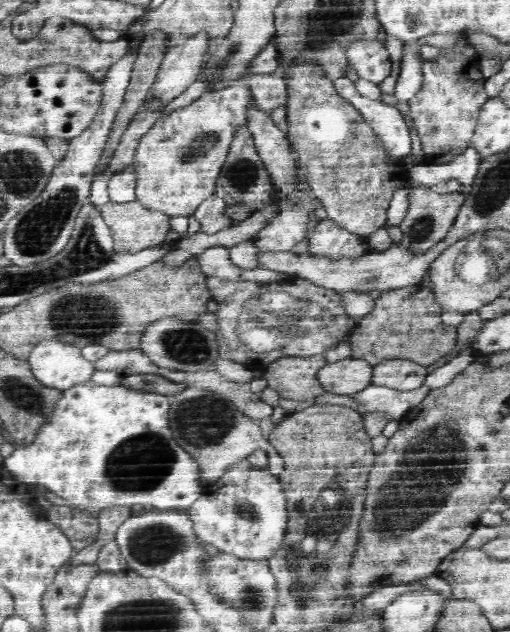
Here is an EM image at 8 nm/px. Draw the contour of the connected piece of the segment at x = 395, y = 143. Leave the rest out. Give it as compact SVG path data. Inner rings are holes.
M345 76L336 80L336 86L339 94L371 121L378 135L388 145L391 155L401 158L411 153L415 139L411 139L413 133L397 108L380 99L360 95L353 82Z

